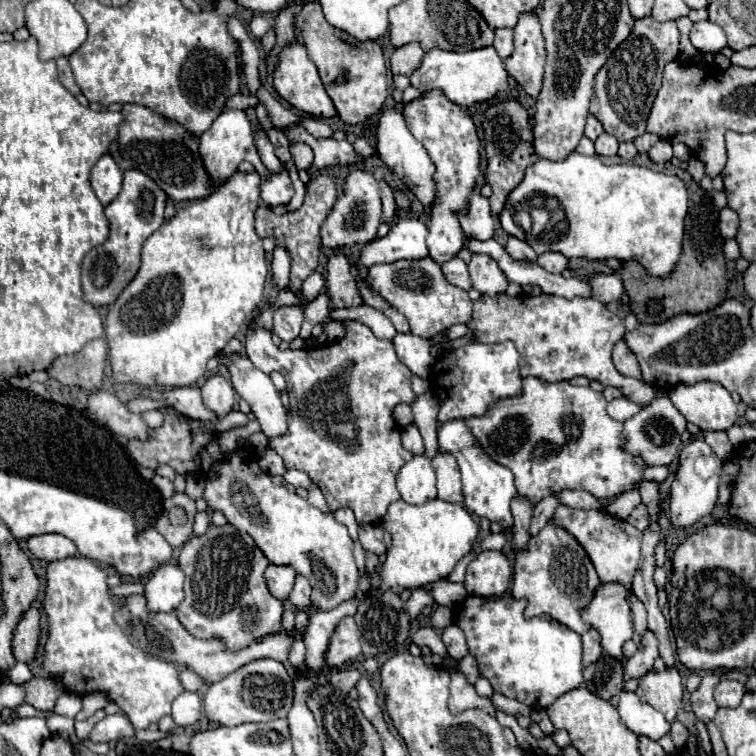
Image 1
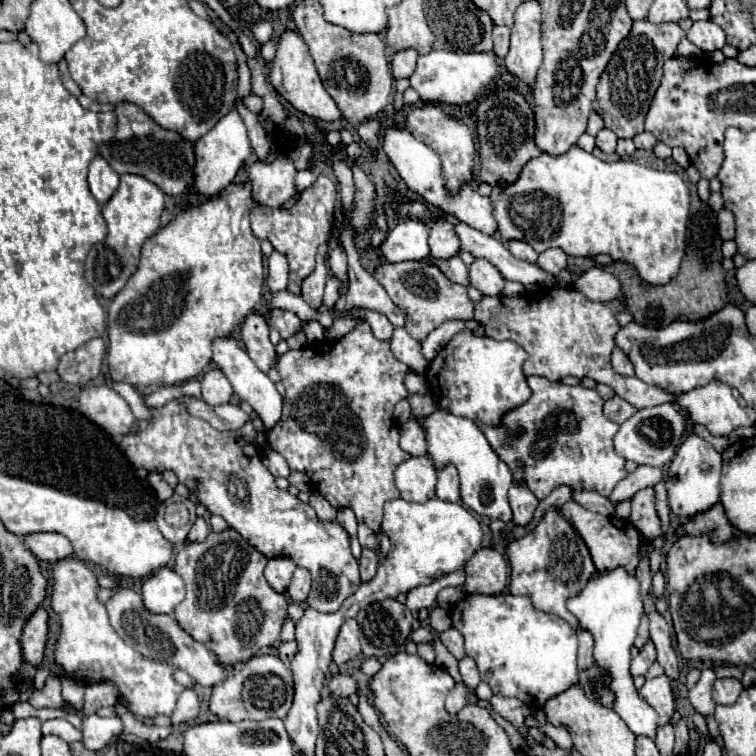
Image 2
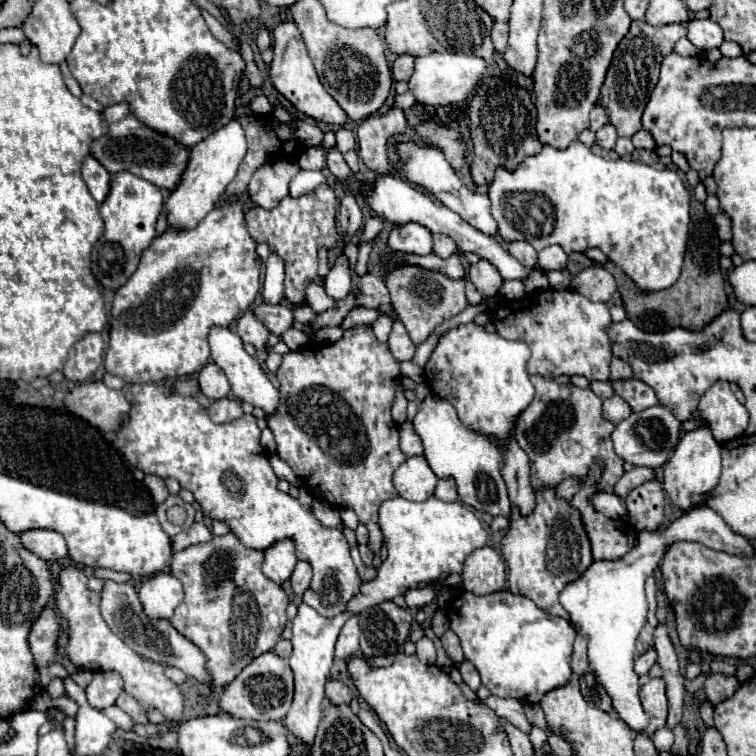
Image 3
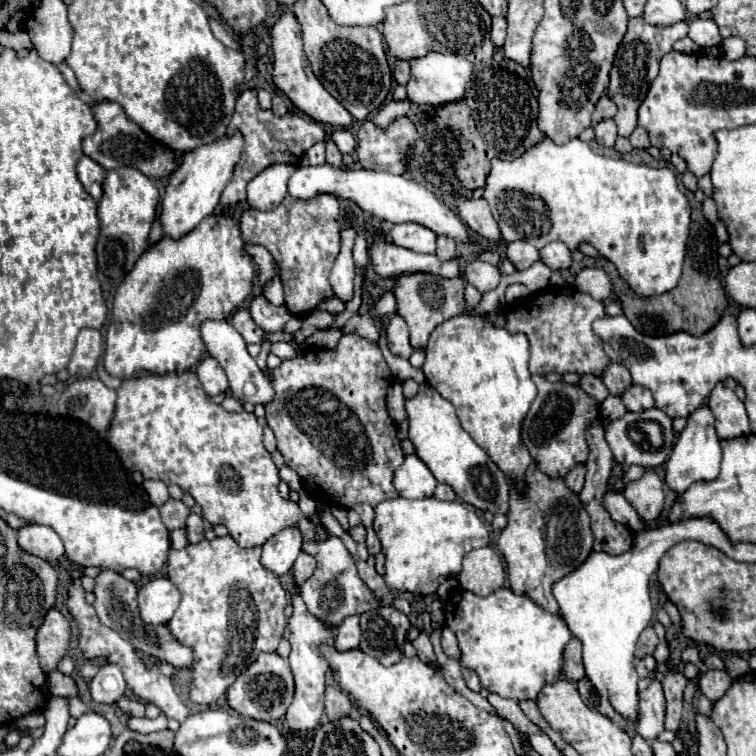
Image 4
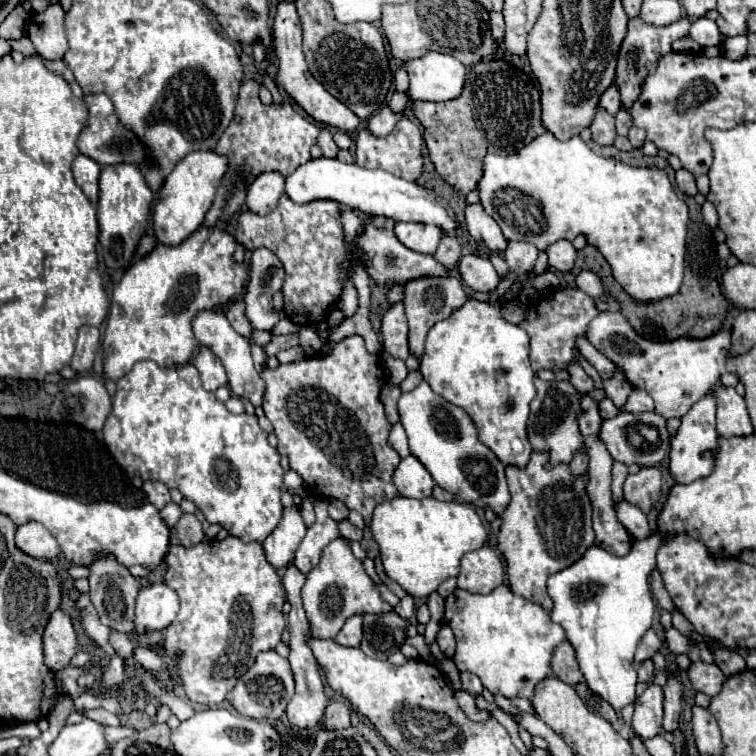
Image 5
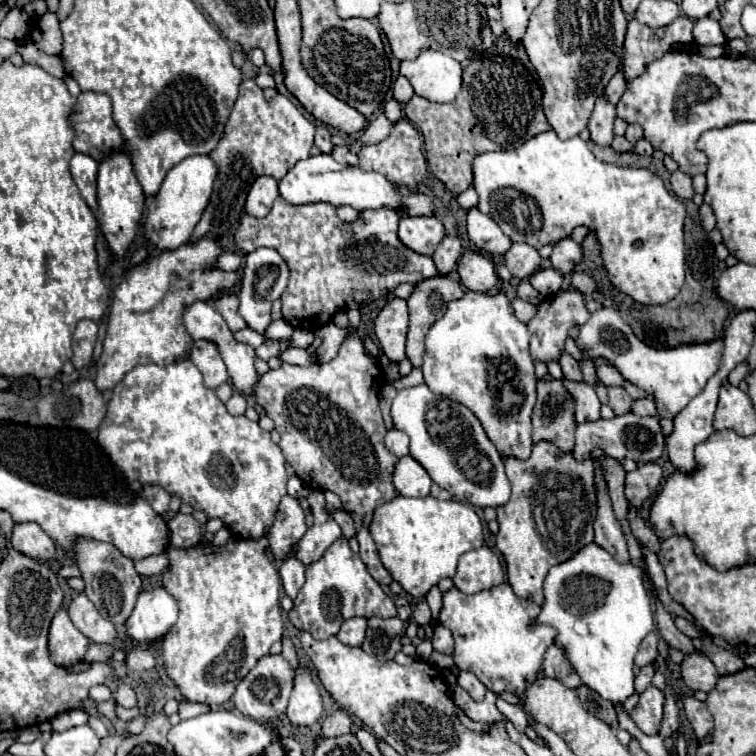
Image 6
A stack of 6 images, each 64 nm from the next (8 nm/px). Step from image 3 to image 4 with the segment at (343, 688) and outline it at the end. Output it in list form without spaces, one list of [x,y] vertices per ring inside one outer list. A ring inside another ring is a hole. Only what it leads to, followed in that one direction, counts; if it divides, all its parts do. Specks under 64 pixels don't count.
[[[326,686],[326,714],[330,720],[336,720],[340,716],[348,716],[352,708],[348,692],[344,692],[340,686]]]

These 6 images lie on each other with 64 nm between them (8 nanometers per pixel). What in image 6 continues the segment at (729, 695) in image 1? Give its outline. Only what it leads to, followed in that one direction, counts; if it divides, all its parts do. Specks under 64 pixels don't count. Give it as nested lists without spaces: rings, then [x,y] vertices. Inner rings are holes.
[[[692,654],[686,656],[682,662],[682,678],[686,686],[692,690],[702,690],[702,692],[712,692],[716,688],[716,682],[720,678],[716,666],[702,654]]]

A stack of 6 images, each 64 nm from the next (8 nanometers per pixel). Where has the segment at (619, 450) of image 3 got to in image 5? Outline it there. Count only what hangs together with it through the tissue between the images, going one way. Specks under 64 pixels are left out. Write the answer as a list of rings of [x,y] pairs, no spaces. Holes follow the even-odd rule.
[[[620,412],[616,418],[602,422],[600,438],[604,440],[612,458],[626,466],[628,464],[656,466],[666,458],[670,450],[670,434],[666,430],[666,418],[660,416],[658,412],[644,412],[644,414]],[[654,430],[656,430],[656,438],[654,438]]]

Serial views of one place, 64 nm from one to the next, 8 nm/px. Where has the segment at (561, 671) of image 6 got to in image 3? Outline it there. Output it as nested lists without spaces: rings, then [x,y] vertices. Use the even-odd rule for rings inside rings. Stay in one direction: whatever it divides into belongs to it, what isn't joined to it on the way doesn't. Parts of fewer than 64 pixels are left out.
[[[578,634],[576,636],[576,644],[574,644],[574,654],[572,654],[572,672],[576,676],[582,676],[584,672],[588,672],[588,640]]]

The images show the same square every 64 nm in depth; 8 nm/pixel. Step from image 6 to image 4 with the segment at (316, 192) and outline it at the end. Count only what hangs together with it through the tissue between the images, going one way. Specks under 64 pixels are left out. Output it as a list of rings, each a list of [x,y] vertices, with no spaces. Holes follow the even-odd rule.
[[[322,164],[322,166],[298,168],[288,182],[288,194],[294,198],[306,200],[306,198],[312,198],[322,192],[346,198],[346,200],[354,202],[356,206],[360,206],[364,212],[368,212],[380,220],[392,222],[392,224],[416,222],[416,224],[430,228],[434,234],[444,234],[444,236],[456,240],[458,244],[478,242],[478,238],[472,236],[470,228],[452,212],[450,206],[446,206],[426,186],[416,184],[414,180],[406,180],[404,176],[394,176],[390,172],[374,172],[374,170],[348,170],[348,168],[338,170],[328,164]]]

